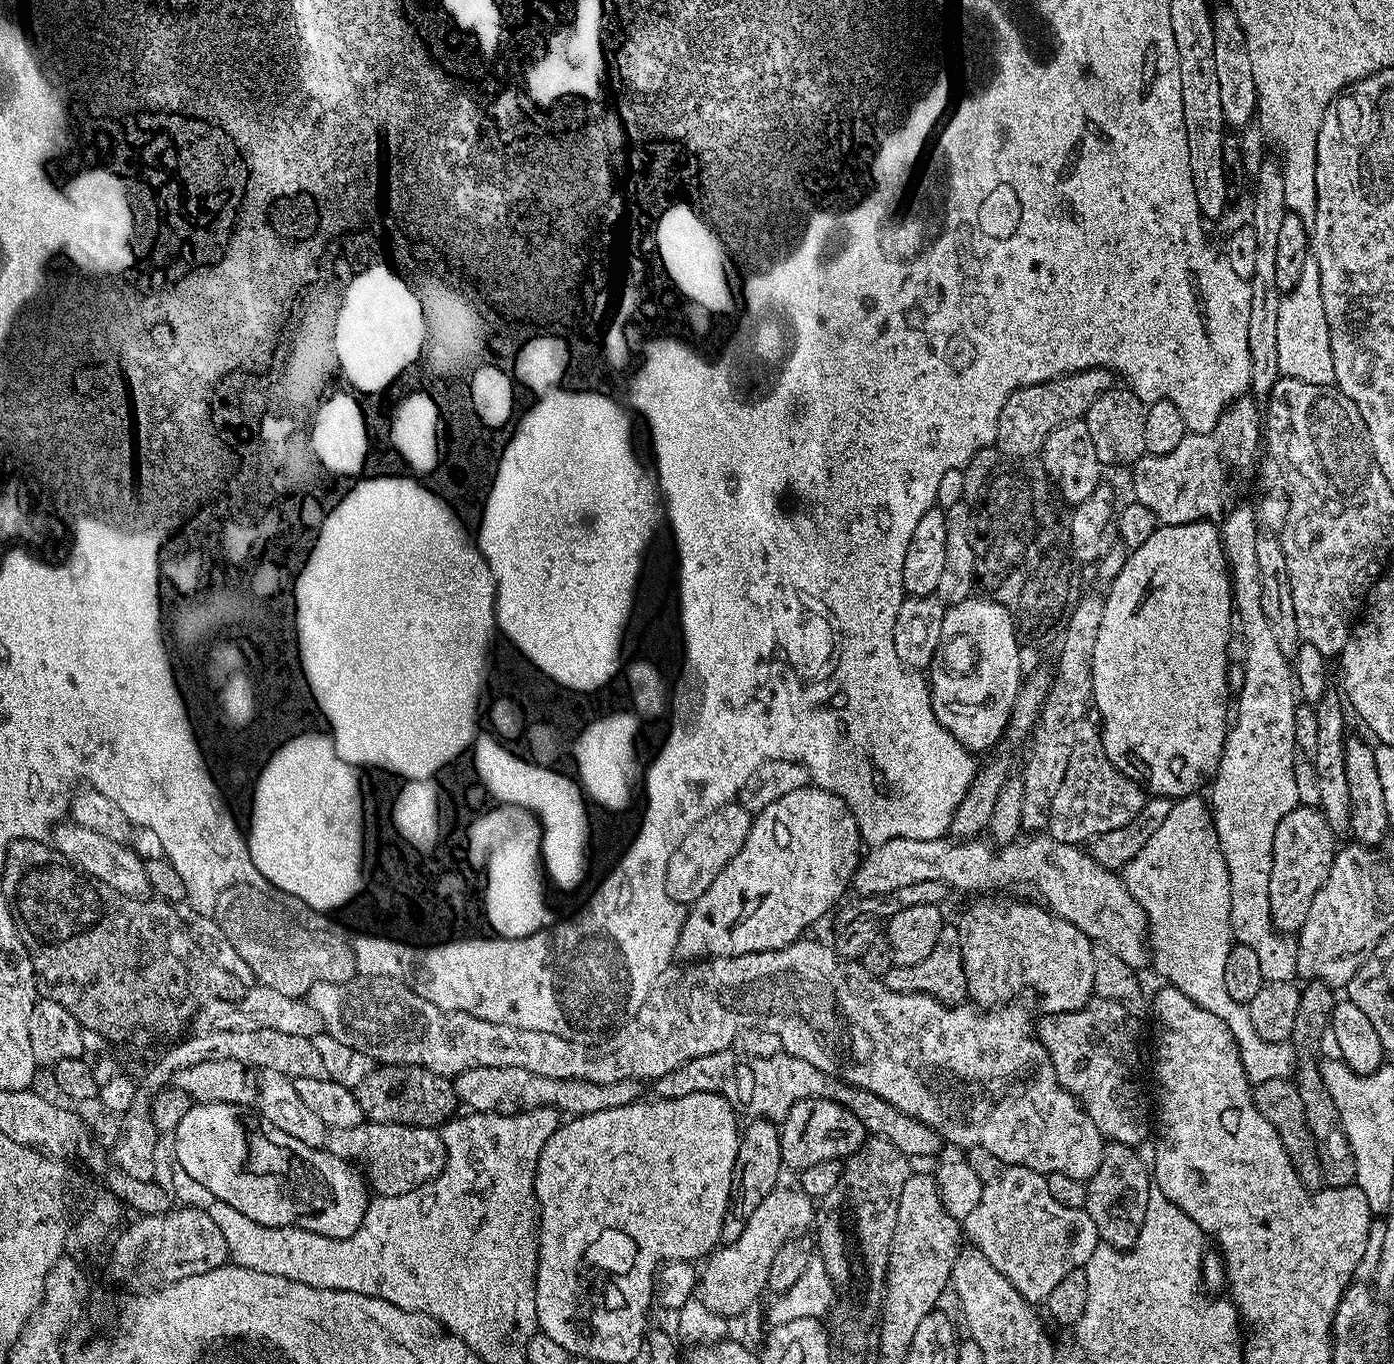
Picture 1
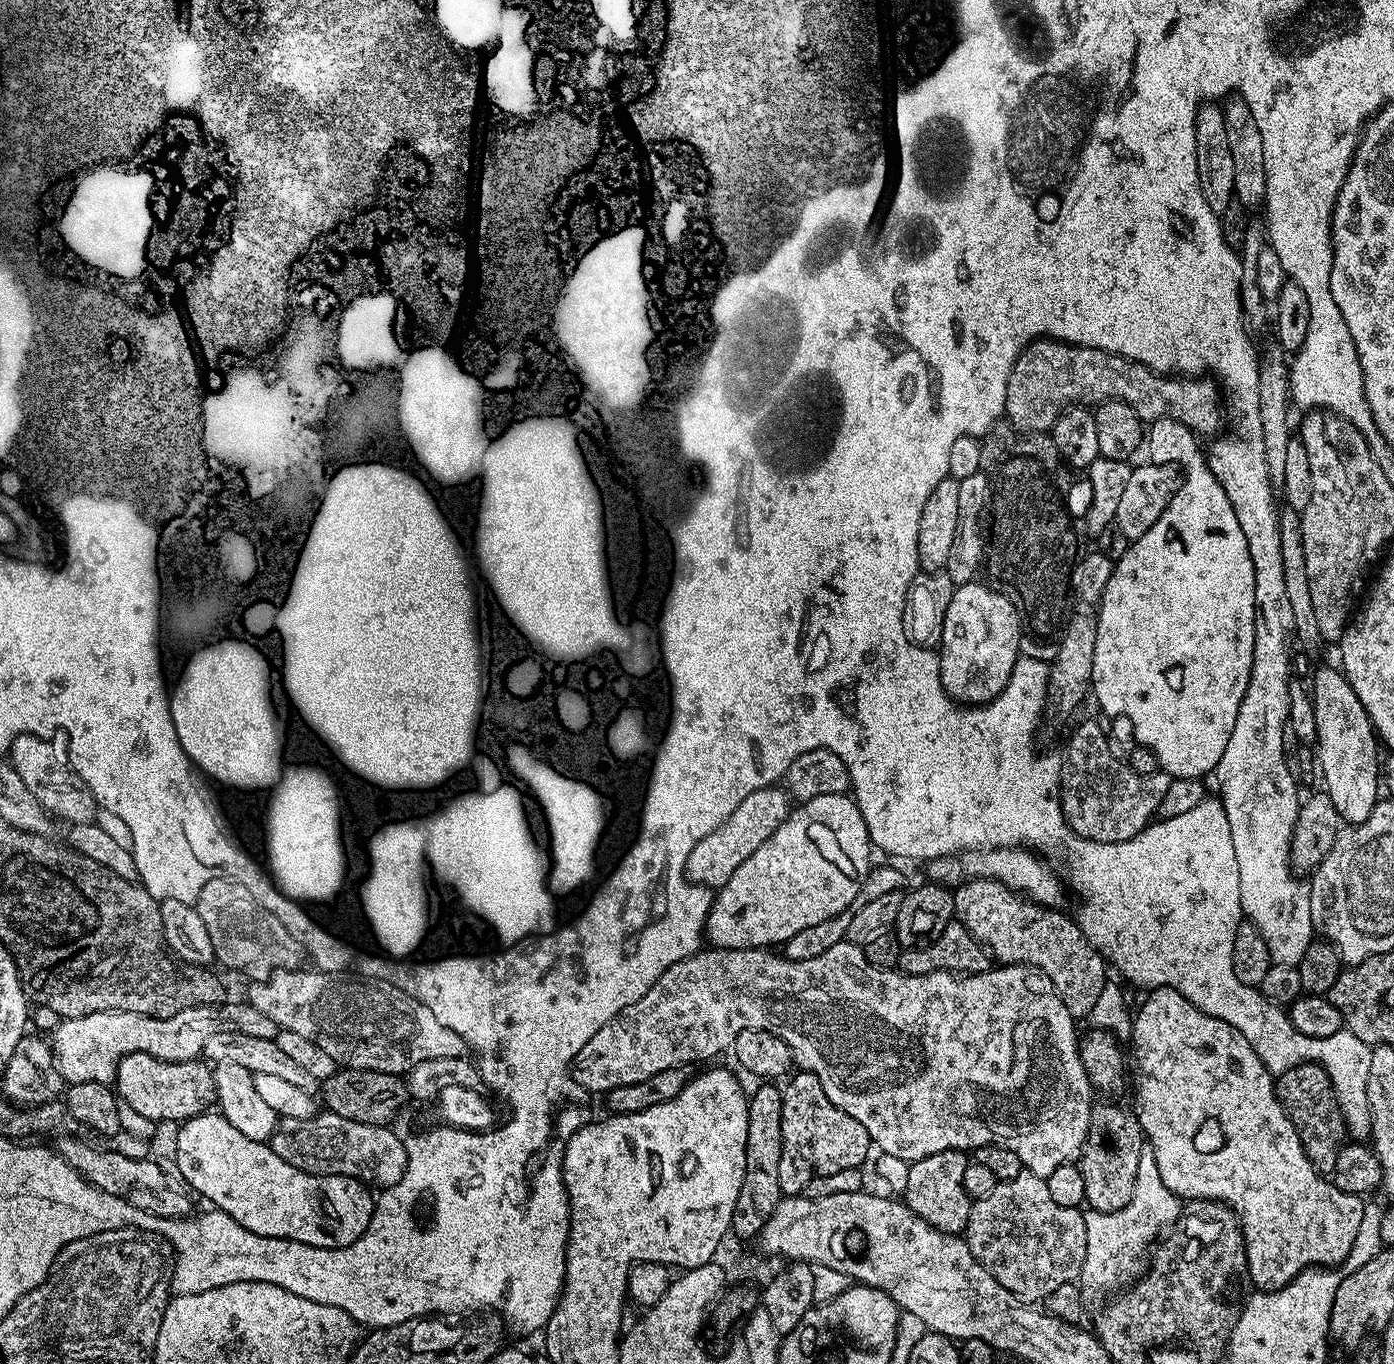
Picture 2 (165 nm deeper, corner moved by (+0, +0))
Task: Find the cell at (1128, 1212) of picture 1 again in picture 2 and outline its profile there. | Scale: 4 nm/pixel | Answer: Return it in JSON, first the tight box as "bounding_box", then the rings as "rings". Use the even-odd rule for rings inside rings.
{"bounding_box":[1078,1103,1146,1212],"rings":[[[1093,1103],[1090,1126],[1086,1134],[1084,1149],[1078,1161],[1082,1182],[1086,1182],[1086,1204],[1094,1212],[1122,1210],[1134,1194],[1134,1182],[1138,1178],[1138,1158],[1146,1146],[1146,1137],[1140,1128],[1139,1119],[1131,1111],[1119,1108],[1116,1104]]]}

